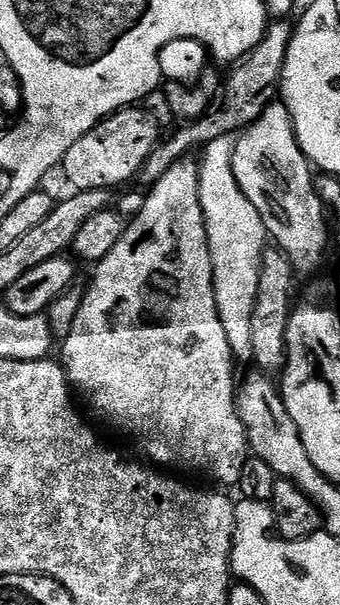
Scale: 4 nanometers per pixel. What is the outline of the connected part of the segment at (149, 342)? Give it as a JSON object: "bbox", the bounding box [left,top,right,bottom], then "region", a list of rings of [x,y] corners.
{"bbox":[63,157,251,485],"region":[[[186,157],[181,159],[171,167],[163,175],[157,179],[156,183],[148,188],[145,196],[145,204],[138,215],[132,216],[131,222],[126,226],[123,237],[119,237],[119,241],[115,245],[115,249],[111,249],[111,253],[107,253],[107,257],[103,257],[101,263],[96,264],[93,275],[93,284],[89,287],[89,292],[84,292],[81,300],[81,308],[75,317],[75,325],[71,325],[68,335],[64,336],[63,343],[65,343],[65,359],[63,358],[63,366],[65,374],[69,376],[69,382],[78,392],[85,391],[85,395],[89,398],[89,403],[97,411],[102,411],[107,418],[113,419],[113,423],[117,427],[122,427],[125,431],[130,431],[131,434],[137,438],[137,447],[146,455],[144,458],[153,465],[165,465],[161,463],[186,463],[193,471],[202,471],[205,475],[210,475],[213,479],[218,479],[221,483],[229,483],[229,485],[236,485],[239,477],[243,473],[243,465],[246,459],[250,458],[251,452],[249,449],[249,439],[245,435],[245,426],[241,420],[241,412],[237,409],[237,400],[239,398],[239,383],[238,380],[233,380],[233,366],[235,360],[233,357],[233,350],[227,341],[227,333],[223,329],[223,321],[219,321],[219,309],[215,305],[215,289],[213,288],[213,262],[211,261],[211,253],[209,252],[209,238],[207,237],[207,229],[205,228],[205,214],[201,208],[201,198],[199,197],[199,181],[201,180],[201,168],[198,160],[193,157]]]}

